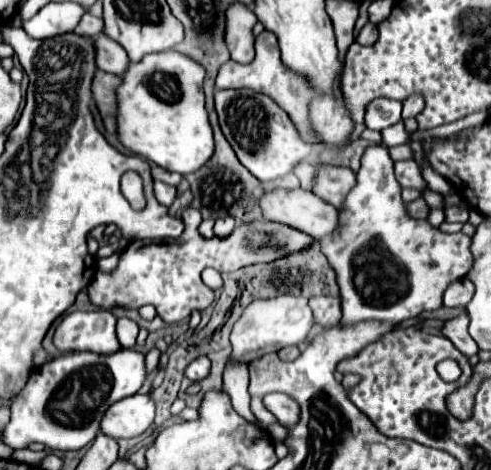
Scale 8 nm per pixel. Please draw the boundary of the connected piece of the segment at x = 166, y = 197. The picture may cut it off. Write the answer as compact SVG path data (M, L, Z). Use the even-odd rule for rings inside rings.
M156 182L154 184L154 194L156 194L156 200L164 206L170 206L176 198L176 188L170 186L170 184L164 184L164 182Z

